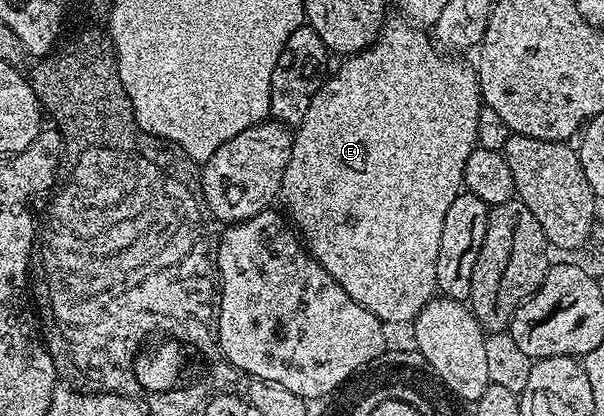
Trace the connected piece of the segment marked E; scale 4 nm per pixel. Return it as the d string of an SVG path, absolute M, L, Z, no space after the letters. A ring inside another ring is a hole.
M406 19L398 20L388 20L379 32L377 40L368 49L348 56L344 60L347 62L336 73L334 70L323 82L317 95L313 95L313 103L309 103L305 119L294 130L295 142L291 148L289 167L285 167L278 196L281 205L283 201L282 208L286 216L301 234L301 241L307 252L317 259L317 263L321 263L321 267L325 267L325 271L329 271L329 275L333 275L333 279L337 279L337 283L341 283L341 287L345 287L345 291L354 301L363 305L373 315L377 315L380 321L388 326L399 325L402 321L414 322L415 316L436 296L437 251L441 247L441 226L445 223L445 211L449 211L453 199L457 199L463 189L465 163L477 147L477 123L479 113L485 107L483 96L479 94L476 70L472 66L470 69L469 66L454 61L451 58L454 56L440 52L436 42L428 34L427 38L422 28L412 25Z

